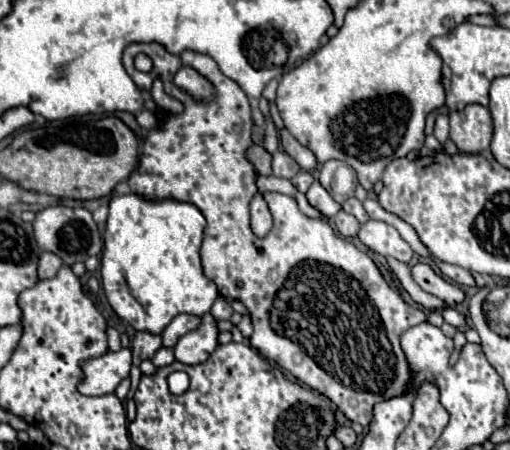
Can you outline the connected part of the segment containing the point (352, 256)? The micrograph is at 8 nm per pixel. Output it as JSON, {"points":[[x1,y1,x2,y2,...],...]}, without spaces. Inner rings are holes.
{"points":[[133,43,123,53,123,67,137,87,149,91,153,81,161,79,165,93,185,105,185,111,179,115,167,113,161,107,157,109,157,115,161,117,159,125,151,129,149,135,143,139,139,167,131,173,127,181,129,189,133,193,143,193,143,197,171,197,199,207,199,211,207,219,205,237,201,243,203,271,217,285,221,297,225,297,227,301,237,299,247,307,253,321,251,345,265,359,275,361,279,367,295,375,303,385,323,393,339,411,347,415,349,421,369,425,373,419,373,407,381,403,381,399,401,397,413,389,411,379,415,377,415,371,411,369,401,349,401,335,407,329,429,321,423,309,405,303,387,285,373,259,361,249,357,249,351,241,335,235,327,221,303,215,297,207,295,197,269,191,263,193,273,215,273,227,263,239,259,239,251,231,249,201,257,193,257,169,247,159,249,145,253,145,251,107,243,89,235,81,225,77,209,55,197,51,183,51,181,55,171,55,155,43],[137,53,145,53,151,57,151,73,139,73,133,67,133,57],[181,67,193,67,195,71,199,71,215,87,215,97,211,101,197,101,187,91,175,87,173,75],[237,281,243,283,241,289,235,285]]}

